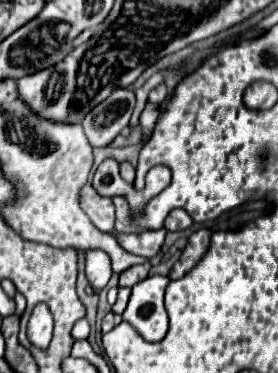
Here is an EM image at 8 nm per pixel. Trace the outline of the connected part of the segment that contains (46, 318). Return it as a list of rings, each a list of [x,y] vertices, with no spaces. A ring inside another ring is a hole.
[[[39,303],[30,320],[28,320],[28,338],[36,348],[46,350],[50,343],[54,328],[54,319],[48,306],[45,303]]]

